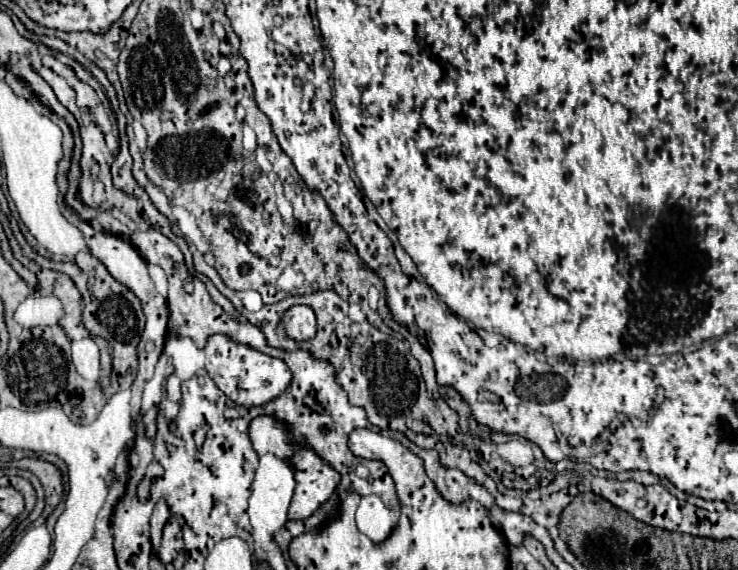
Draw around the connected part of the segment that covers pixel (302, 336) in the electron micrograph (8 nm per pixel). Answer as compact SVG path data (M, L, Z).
M291 306L283 316L285 334L297 342L311 340L317 332L317 322L311 306Z

